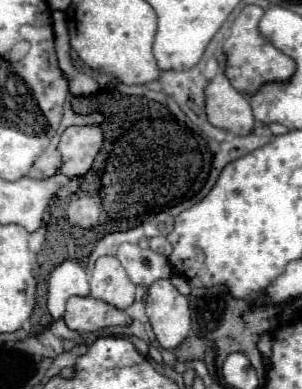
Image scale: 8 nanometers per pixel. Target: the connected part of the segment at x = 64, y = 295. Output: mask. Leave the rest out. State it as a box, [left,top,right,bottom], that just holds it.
[47,261,89,321]

